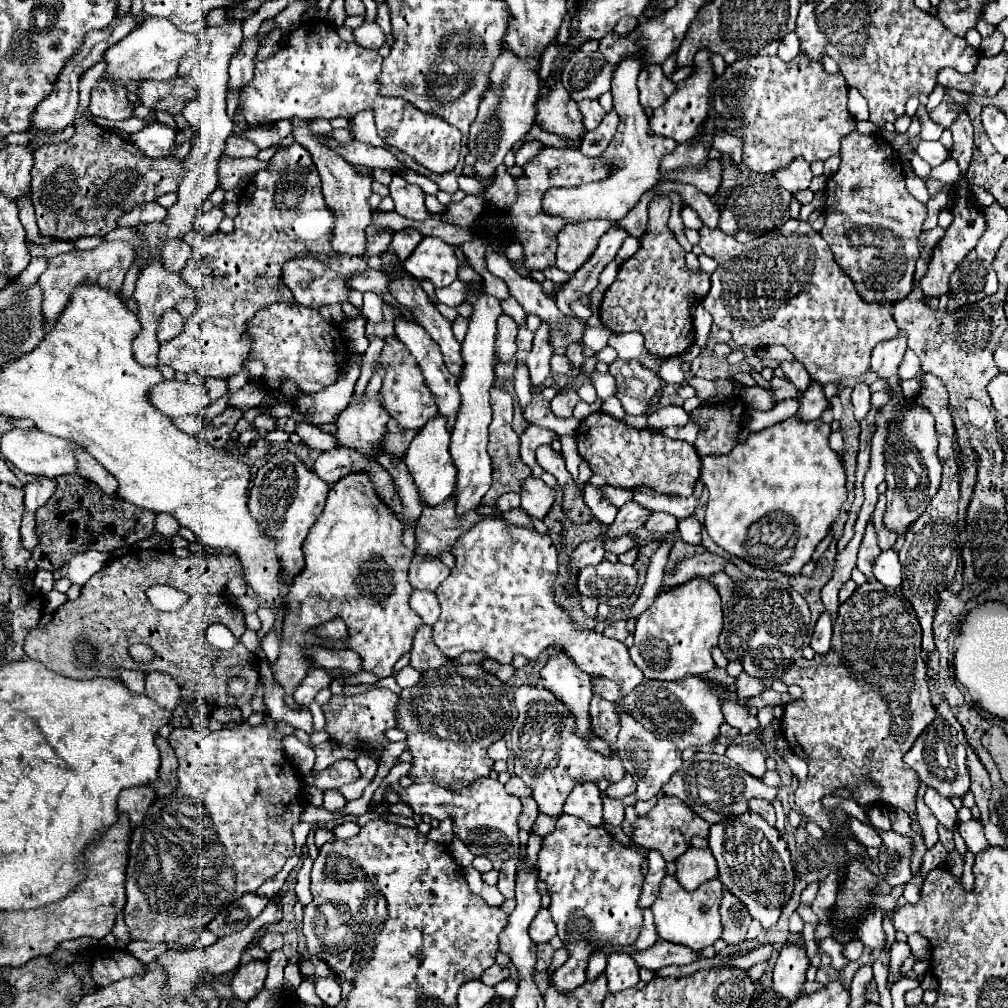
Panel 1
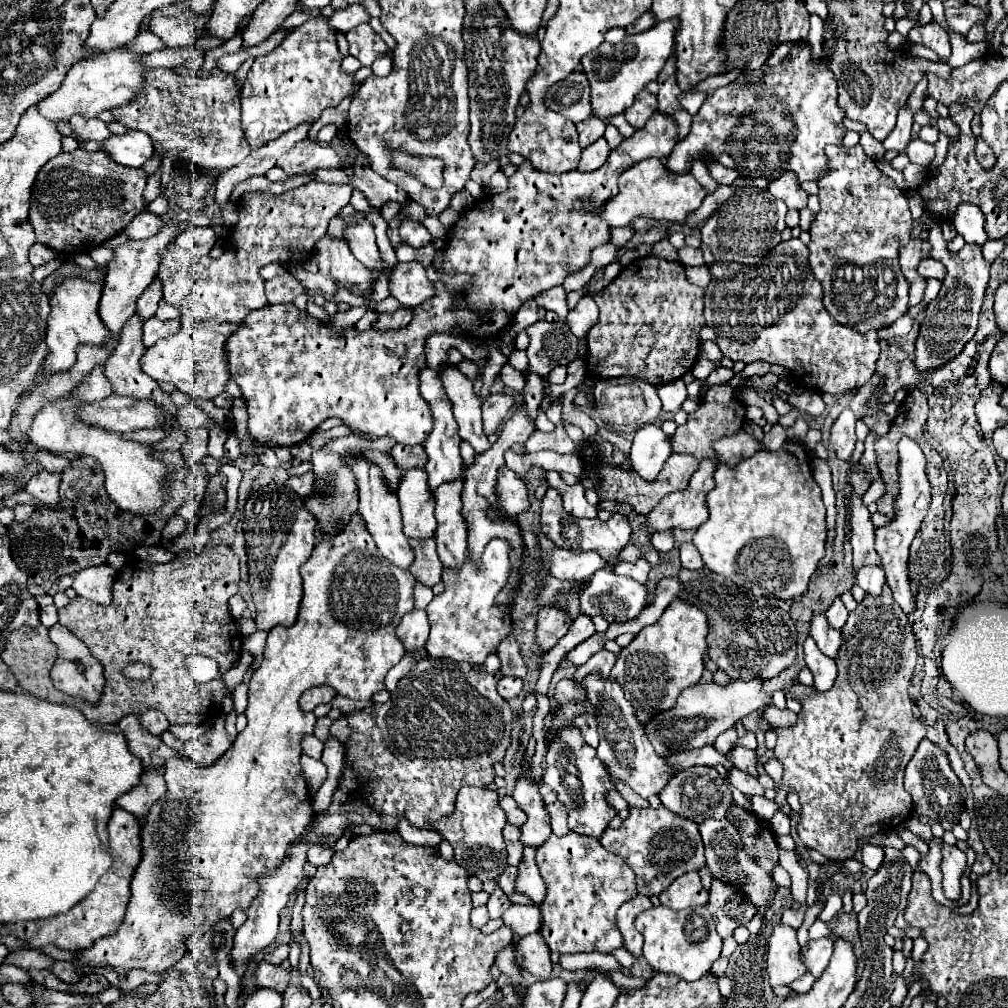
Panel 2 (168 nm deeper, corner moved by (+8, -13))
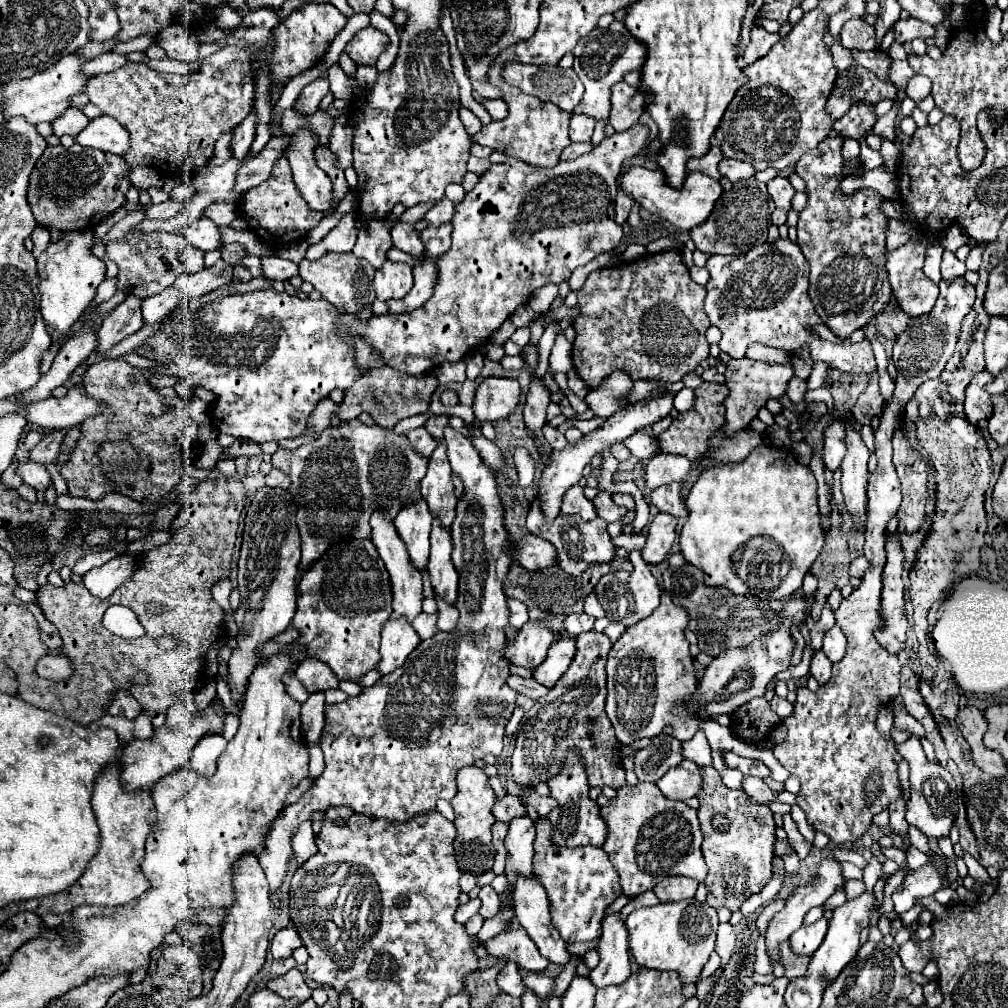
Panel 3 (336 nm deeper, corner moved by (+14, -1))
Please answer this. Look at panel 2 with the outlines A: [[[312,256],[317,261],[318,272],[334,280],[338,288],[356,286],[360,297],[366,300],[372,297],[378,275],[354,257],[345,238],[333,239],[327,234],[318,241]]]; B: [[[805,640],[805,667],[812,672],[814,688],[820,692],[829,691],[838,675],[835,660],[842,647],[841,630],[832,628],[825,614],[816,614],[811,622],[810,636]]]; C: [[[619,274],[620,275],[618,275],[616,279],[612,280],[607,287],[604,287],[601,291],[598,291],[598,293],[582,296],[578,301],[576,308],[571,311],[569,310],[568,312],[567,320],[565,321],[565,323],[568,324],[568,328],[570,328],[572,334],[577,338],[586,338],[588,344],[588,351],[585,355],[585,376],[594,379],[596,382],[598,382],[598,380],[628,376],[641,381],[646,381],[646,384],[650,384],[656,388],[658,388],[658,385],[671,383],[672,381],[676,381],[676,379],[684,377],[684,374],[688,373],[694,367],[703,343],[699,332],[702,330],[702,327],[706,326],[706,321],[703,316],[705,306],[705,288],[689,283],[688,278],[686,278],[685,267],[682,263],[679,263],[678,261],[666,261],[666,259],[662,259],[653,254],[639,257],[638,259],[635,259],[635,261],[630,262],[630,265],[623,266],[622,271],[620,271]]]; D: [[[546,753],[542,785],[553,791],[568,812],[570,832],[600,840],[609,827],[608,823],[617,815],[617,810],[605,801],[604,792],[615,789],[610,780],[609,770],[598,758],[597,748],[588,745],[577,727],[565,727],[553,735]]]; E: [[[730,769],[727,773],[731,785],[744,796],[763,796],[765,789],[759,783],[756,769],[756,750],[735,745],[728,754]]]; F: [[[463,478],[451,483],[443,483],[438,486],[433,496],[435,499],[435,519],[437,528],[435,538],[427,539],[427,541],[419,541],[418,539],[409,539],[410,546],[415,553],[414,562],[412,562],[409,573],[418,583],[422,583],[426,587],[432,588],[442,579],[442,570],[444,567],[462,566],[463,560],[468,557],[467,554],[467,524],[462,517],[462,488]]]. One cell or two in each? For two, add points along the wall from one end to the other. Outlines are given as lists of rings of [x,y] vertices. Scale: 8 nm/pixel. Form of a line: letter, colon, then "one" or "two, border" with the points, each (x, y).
A: one
B: two, border (811, 635), (815, 644), (834, 660)
C: two, border (593, 295), (592, 298), (598, 310), (598, 317), (585, 334), (585, 337)
D: one
E: two, border (731, 767), (735, 766), (757, 778)
F: two, border (435, 538), (437, 556), (443, 567)

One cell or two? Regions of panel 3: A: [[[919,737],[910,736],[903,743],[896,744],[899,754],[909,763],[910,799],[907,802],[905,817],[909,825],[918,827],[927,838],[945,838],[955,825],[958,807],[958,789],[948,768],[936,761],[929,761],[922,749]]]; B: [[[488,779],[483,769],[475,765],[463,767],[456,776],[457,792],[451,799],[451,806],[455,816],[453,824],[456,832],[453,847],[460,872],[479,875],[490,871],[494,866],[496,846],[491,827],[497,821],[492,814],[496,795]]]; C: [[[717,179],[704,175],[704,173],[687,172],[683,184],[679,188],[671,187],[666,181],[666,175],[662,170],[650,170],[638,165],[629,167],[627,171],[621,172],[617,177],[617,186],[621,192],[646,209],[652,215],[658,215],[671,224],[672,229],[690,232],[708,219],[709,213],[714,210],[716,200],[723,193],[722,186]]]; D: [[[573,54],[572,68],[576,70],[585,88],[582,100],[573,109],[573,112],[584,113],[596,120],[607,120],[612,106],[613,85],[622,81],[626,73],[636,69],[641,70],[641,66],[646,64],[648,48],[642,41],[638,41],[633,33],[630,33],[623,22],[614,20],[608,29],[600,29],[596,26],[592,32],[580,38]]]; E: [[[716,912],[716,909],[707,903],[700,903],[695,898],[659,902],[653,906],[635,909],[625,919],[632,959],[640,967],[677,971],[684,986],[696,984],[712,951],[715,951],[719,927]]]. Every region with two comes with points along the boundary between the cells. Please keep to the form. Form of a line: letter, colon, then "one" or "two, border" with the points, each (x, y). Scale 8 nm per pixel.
A: one
B: one
C: one
D: one
E: one

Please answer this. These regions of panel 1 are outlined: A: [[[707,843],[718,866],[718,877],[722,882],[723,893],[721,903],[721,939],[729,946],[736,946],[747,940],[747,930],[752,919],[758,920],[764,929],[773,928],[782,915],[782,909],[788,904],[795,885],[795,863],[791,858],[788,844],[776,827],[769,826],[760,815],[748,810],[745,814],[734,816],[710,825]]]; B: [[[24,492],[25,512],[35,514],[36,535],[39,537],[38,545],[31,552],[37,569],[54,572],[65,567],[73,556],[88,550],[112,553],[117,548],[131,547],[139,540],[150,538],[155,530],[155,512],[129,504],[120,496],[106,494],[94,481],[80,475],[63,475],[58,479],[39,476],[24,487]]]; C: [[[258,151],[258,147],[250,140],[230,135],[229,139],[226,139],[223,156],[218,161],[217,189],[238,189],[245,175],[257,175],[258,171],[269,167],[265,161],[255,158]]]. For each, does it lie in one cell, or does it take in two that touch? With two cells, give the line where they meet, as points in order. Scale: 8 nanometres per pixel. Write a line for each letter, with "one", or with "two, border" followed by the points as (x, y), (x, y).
A: two, border (725, 891), (729, 891), (737, 897), (753, 918)
B: two, border (56, 479), (53, 494), (35, 513)
C: two, border (223, 155), (239, 157), (254, 157)

